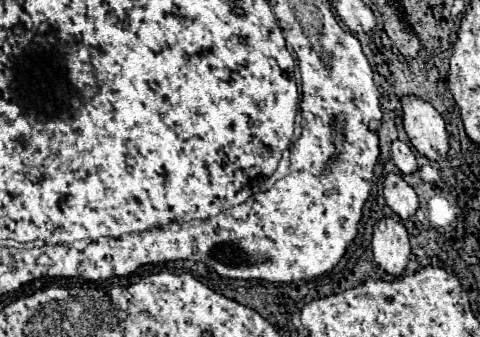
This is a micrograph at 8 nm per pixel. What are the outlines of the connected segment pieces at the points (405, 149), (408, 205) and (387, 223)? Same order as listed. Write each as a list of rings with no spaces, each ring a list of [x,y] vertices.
[[[394,140],[392,142],[392,150],[390,150],[390,156],[394,160],[394,164],[398,166],[398,170],[402,174],[414,174],[418,170],[418,164],[416,164],[416,158],[410,150],[408,144],[400,142],[400,140]]]
[[[388,174],[384,180],[384,198],[386,204],[398,214],[402,220],[408,220],[418,210],[418,196],[408,182],[402,180],[398,174]]]
[[[384,218],[374,226],[372,236],[374,260],[382,270],[392,276],[402,276],[410,260],[410,240],[402,222],[394,218]]]

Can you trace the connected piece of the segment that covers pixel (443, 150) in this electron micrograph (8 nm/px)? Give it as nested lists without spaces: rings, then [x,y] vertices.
[[[418,96],[402,98],[404,130],[410,144],[426,158],[442,162],[448,154],[448,132],[438,110]]]

